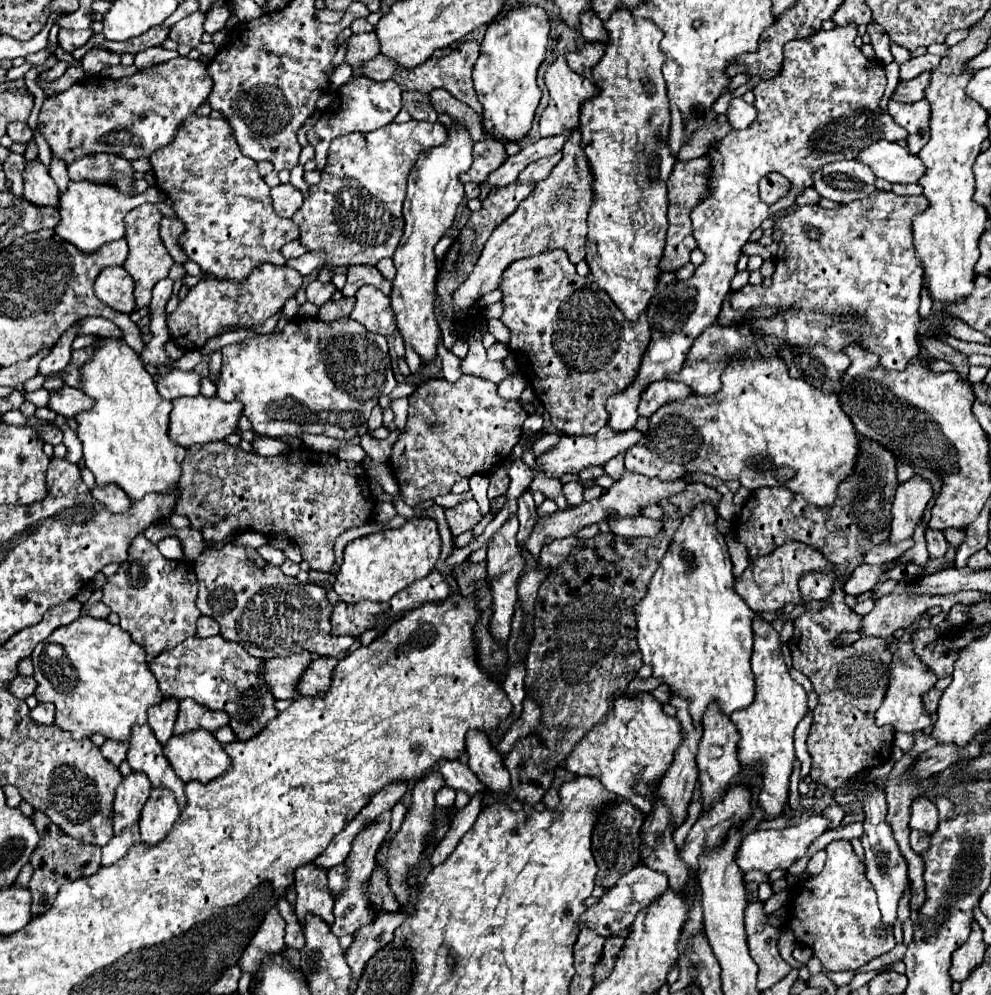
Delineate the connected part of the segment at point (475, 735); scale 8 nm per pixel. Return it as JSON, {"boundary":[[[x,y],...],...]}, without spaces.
{"boundary":[[[467,732],[467,754],[469,754],[469,768],[483,780],[483,784],[497,794],[503,794],[511,788],[509,772],[503,768],[503,758],[493,752],[489,738],[483,732]]]}

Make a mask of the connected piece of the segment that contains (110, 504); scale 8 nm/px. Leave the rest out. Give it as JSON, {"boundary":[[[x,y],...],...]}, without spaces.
{"boundary":[[[95,486],[91,490],[91,494],[95,496],[95,500],[99,504],[103,504],[109,512],[129,512],[131,508],[131,500],[127,498],[127,494],[119,488],[119,486],[107,486],[107,488],[99,488]]]}

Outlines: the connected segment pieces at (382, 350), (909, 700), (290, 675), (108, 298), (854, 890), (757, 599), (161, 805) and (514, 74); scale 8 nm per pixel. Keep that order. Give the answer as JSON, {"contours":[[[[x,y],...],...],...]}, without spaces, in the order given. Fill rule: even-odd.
{"contours":[[[[351,318],[335,322],[293,320],[279,334],[261,334],[225,346],[221,352],[223,368],[217,396],[225,402],[241,402],[253,430],[271,438],[323,434],[351,440],[379,398],[397,388],[385,336],[367,332]]],[[[907,640],[903,642],[891,642],[891,652],[893,652],[893,662],[891,662],[891,680],[889,680],[889,688],[887,688],[887,696],[881,704],[881,708],[875,712],[875,722],[877,726],[885,726],[891,724],[897,732],[907,732],[907,734],[915,734],[915,732],[923,732],[925,728],[933,726],[931,714],[927,712],[925,704],[923,704],[923,694],[927,694],[937,678],[935,674],[913,654],[913,648]]],[[[309,652],[293,654],[293,656],[287,656],[287,658],[267,660],[263,676],[265,676],[265,680],[271,688],[271,694],[275,698],[297,700],[301,696],[297,686],[299,686],[303,672],[309,668],[309,664],[311,664]]],[[[121,266],[103,268],[103,272],[95,280],[95,294],[99,296],[99,300],[123,314],[137,310],[133,290],[133,278]]],[[[833,840],[827,848],[827,862],[821,874],[811,876],[807,880],[799,882],[797,888],[797,896],[793,894],[791,904],[789,904],[789,920],[787,920],[787,928],[791,928],[797,936],[797,942],[809,946],[821,960],[821,964],[827,970],[857,970],[859,966],[867,964],[871,958],[881,956],[889,952],[895,947],[895,939],[893,928],[883,926],[881,922],[881,914],[877,908],[877,900],[875,900],[875,890],[871,888],[871,882],[865,876],[865,864],[857,858],[853,846],[849,840]],[[875,928],[885,928],[885,932],[877,934]]],[[[787,542],[773,554],[759,556],[755,562],[751,562],[747,570],[737,578],[735,590],[754,612],[775,612],[787,603],[801,604],[797,588],[799,576],[809,570],[823,570],[823,568],[827,568],[827,560],[819,552],[815,552],[807,544]]],[[[153,788],[149,802],[143,806],[143,814],[139,818],[141,828],[141,842],[147,846],[159,844],[173,828],[175,820],[179,818],[179,806],[175,796],[165,788]]],[[[525,4],[503,10],[485,32],[481,54],[473,68],[473,84],[483,106],[483,128],[497,138],[519,142],[531,128],[535,108],[541,100],[537,70],[547,54],[549,16],[543,8]]]]}

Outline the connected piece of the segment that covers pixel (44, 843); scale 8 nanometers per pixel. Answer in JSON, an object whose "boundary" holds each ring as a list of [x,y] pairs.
{"boundary":[[[39,810],[33,812],[33,824],[35,824],[35,828],[41,836],[41,842],[39,842],[37,850],[31,856],[31,866],[33,866],[35,872],[33,872],[33,878],[31,878],[31,884],[29,884],[29,892],[33,894],[31,914],[41,916],[43,912],[47,912],[47,908],[51,908],[59,888],[65,882],[77,880],[79,876],[91,876],[99,870],[99,866],[101,866],[101,848],[93,846],[93,844],[83,844],[83,842],[67,836],[57,824],[53,824]]]}

